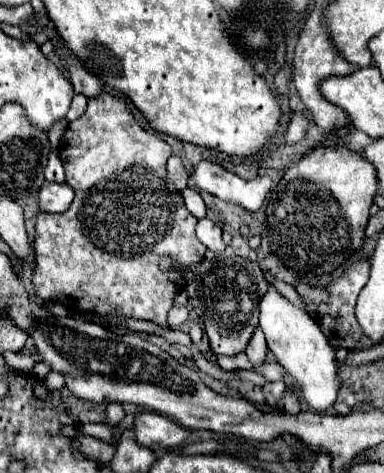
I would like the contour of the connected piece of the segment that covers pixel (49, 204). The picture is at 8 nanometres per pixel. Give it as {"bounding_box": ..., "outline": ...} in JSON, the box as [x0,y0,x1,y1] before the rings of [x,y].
{"bounding_box":[37,182,73,212],"outline":[[[45,182],[37,190],[37,204],[41,212],[65,212],[73,200],[73,190],[71,186],[57,184],[57,182]]]}

